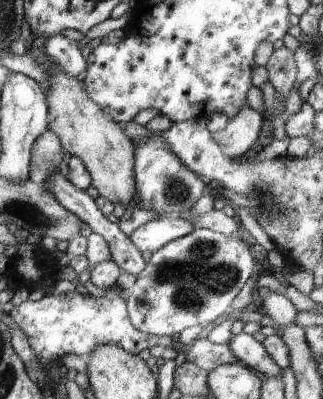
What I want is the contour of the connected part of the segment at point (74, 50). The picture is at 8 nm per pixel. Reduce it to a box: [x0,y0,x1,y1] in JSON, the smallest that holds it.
[44,34,87,77]

